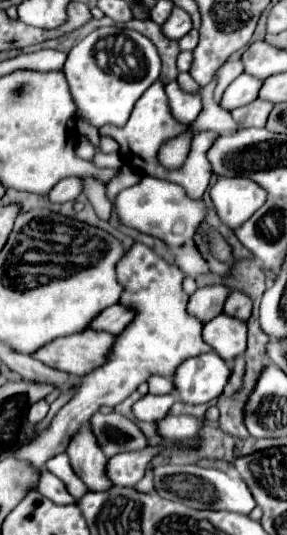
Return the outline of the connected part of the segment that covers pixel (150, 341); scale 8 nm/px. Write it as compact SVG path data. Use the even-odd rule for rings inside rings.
M132 244L132 248L124 252L122 260L118 260L116 276L124 288L120 304L132 308L136 316L124 328L124 332L116 336L106 356L106 362L80 378L82 384L78 392L68 404L62 406L62 410L54 416L52 424L20 448L18 458L28 460L36 468L44 468L46 460L64 452L70 436L74 436L80 424L88 422L102 406L114 408L116 404L126 400L142 382L146 382L148 376L160 374L170 378L170 374L174 374L182 360L212 350L202 340L202 324L198 324L196 318L186 314L188 296L182 292L184 276L178 268L168 264L162 256L158 256L144 244Z

